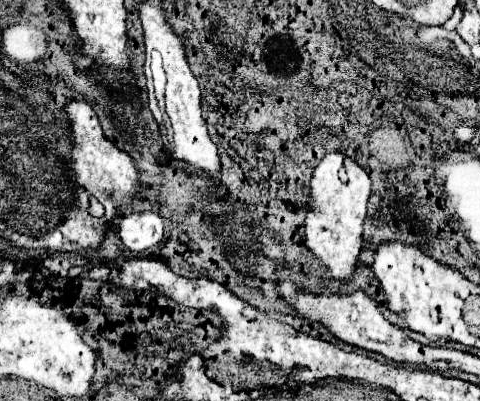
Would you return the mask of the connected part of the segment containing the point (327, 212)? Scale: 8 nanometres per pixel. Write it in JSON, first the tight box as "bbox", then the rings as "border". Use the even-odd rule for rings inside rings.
{"bbox":[304,153,370,283],"border":[[[326,153],[310,179],[310,199],[306,203],[304,247],[328,269],[332,281],[346,283],[356,273],[356,263],[362,249],[362,225],[366,219],[366,203],[370,197],[368,173],[342,153]]]}

